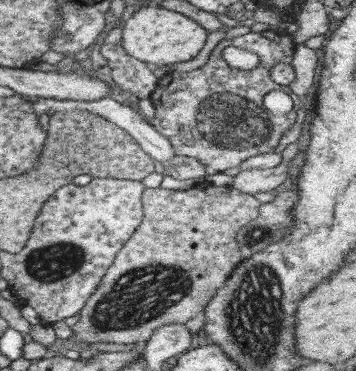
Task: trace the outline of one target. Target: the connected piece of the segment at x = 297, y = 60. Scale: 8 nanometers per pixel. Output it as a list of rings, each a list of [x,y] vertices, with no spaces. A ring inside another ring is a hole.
[[[296,44],[291,65],[295,68],[296,78],[288,85],[296,96],[311,95],[316,82],[318,56],[312,48]]]

